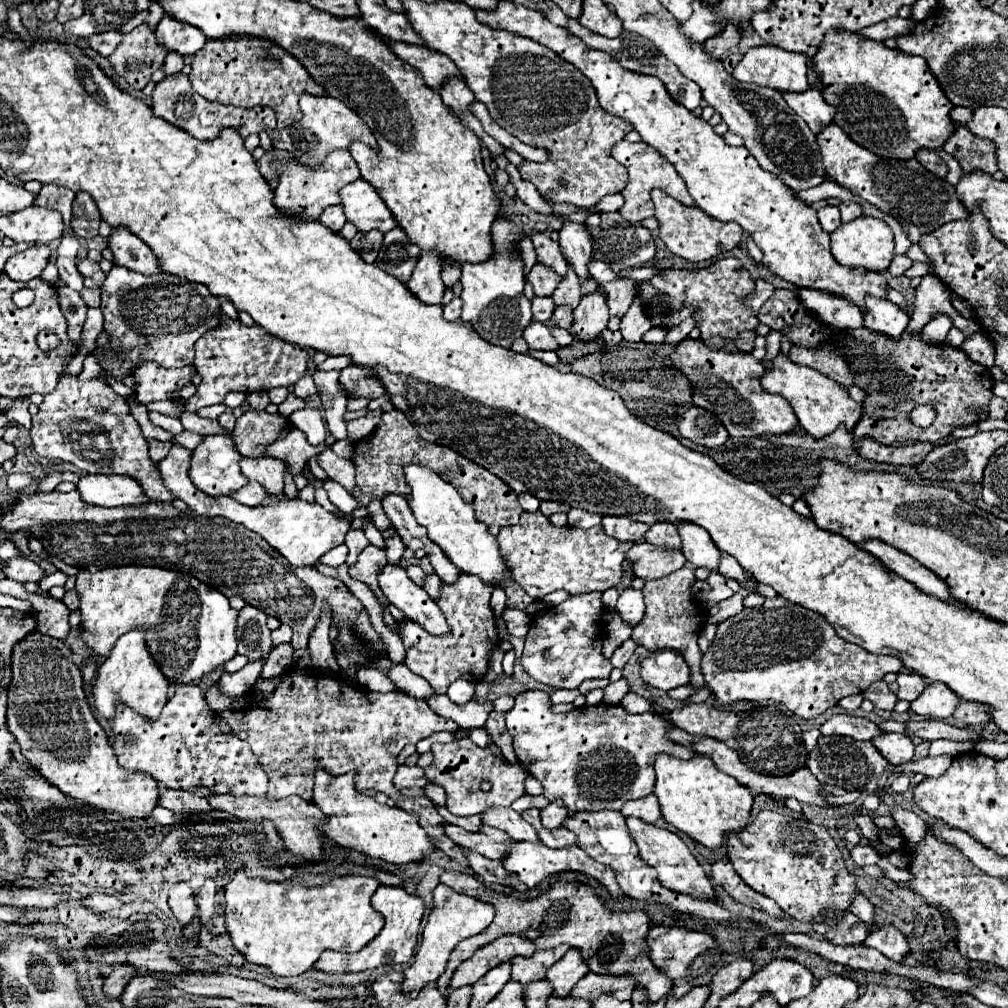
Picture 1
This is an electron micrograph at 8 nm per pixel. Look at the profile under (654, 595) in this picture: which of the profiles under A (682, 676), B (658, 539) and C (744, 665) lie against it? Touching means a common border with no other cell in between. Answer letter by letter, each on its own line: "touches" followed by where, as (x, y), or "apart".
A: touches (679, 656)
B: apart
C: touches (702, 672)

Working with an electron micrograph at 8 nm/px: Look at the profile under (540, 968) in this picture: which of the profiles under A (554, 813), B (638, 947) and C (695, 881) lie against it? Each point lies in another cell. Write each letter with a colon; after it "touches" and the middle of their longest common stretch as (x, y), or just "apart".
A: apart
B: touches (553, 948)
C: apart

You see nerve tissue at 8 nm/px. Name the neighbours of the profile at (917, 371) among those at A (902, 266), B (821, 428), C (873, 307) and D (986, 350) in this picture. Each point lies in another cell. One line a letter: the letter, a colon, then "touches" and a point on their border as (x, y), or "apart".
A: apart
B: touches (860, 416)
C: touches (883, 334)
D: touches (972, 359)

